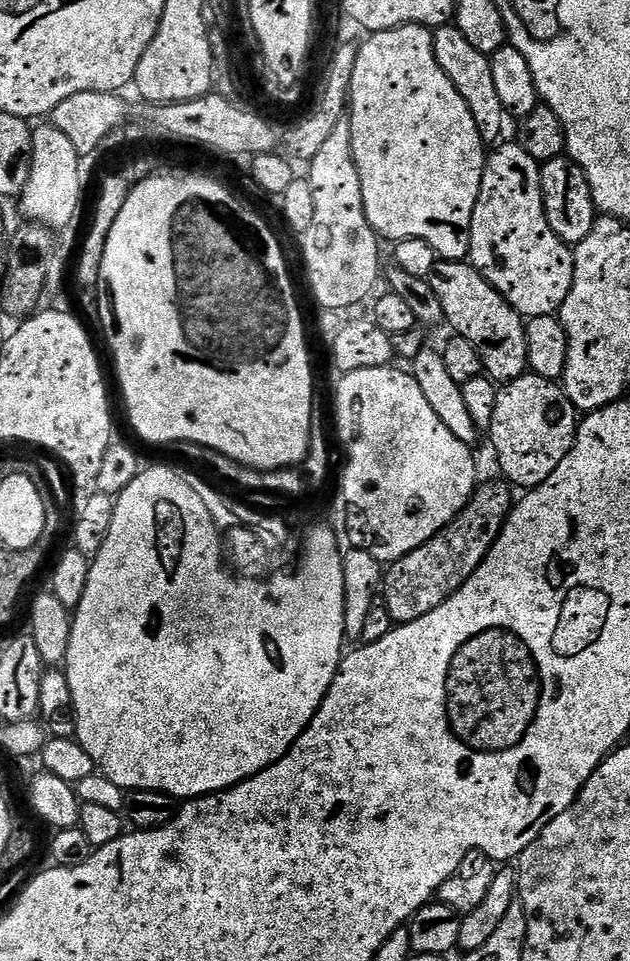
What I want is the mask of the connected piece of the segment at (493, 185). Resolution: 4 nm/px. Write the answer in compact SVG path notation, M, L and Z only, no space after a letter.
M501 143L496 153L487 157L484 166L484 177L482 178L482 186L478 194L478 202L474 206L474 218L470 226L470 250L468 251L468 260L472 267L476 268L480 273L489 280L495 288L500 291L505 302L512 305L512 309L520 313L521 317L531 318L534 316L556 316L560 307L566 302L566 294L570 294L570 286L574 282L574 258L572 257L573 249L564 241L558 238L558 234L554 234L554 230L550 230L550 222L546 218L546 210L544 209L544 195L542 194L542 186L540 185L540 169L541 165L534 159L530 158L530 154L526 154L526 150L520 148L519 143L512 144Z

